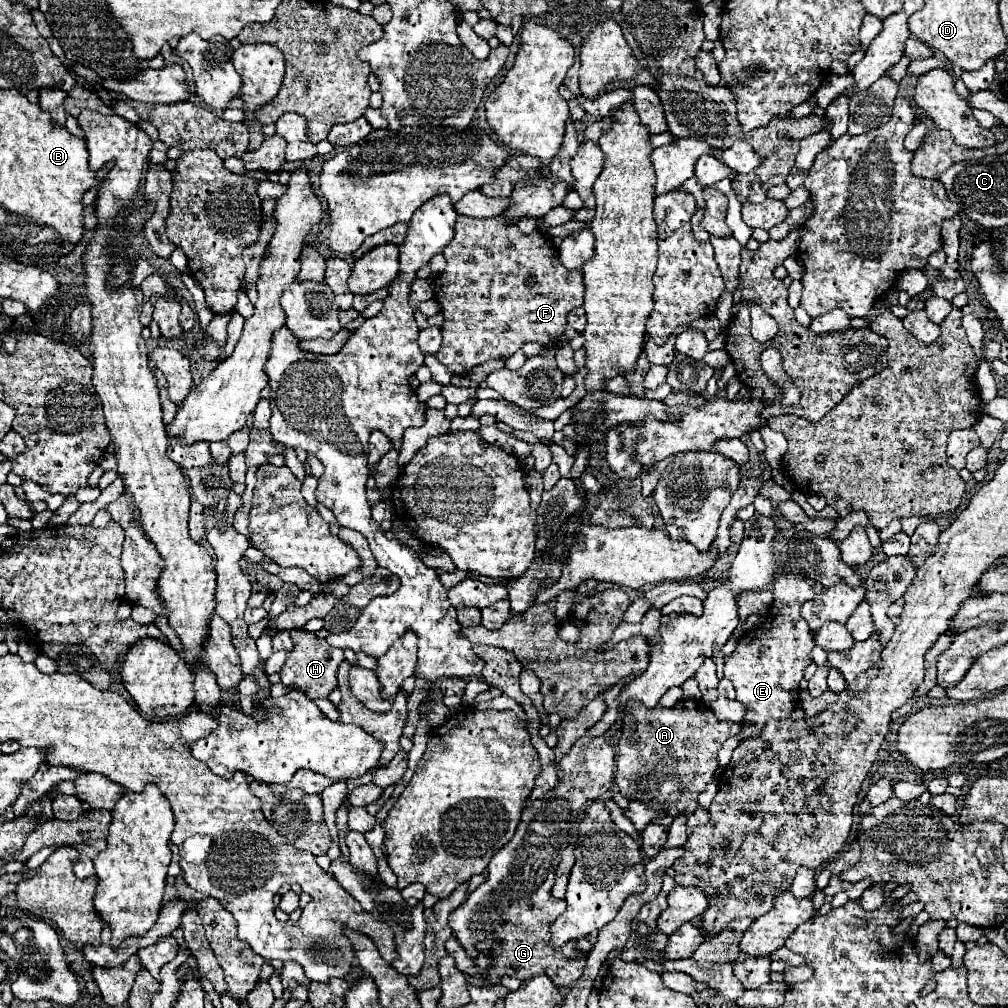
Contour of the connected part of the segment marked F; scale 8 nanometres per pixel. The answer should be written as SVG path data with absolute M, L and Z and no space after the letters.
M458 215L454 239L444 247L446 271L434 281L434 297L442 307L442 347L436 359L448 367L452 375L466 375L472 367L490 361L506 359L524 343L534 341L550 347L566 329L566 317L572 309L584 303L584 283L578 271L566 271L556 257L556 247L542 231L522 235L516 225L506 225L502 217L472 219Z

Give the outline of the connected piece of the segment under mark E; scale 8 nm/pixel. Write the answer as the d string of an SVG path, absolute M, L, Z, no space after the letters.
M784 573L774 581L772 593L774 603L764 623L752 631L746 631L744 637L738 641L734 653L724 659L724 677L732 681L736 699L746 705L746 715L742 721L742 733L726 741L718 751L722 767L730 763L730 755L740 741L748 739L750 735L758 737L768 719L790 717L790 713L798 705L798 685L804 677L804 669L812 663L810 651L814 649L814 639L808 623L800 615L800 607L816 595L814 589L804 579L792 573Z

